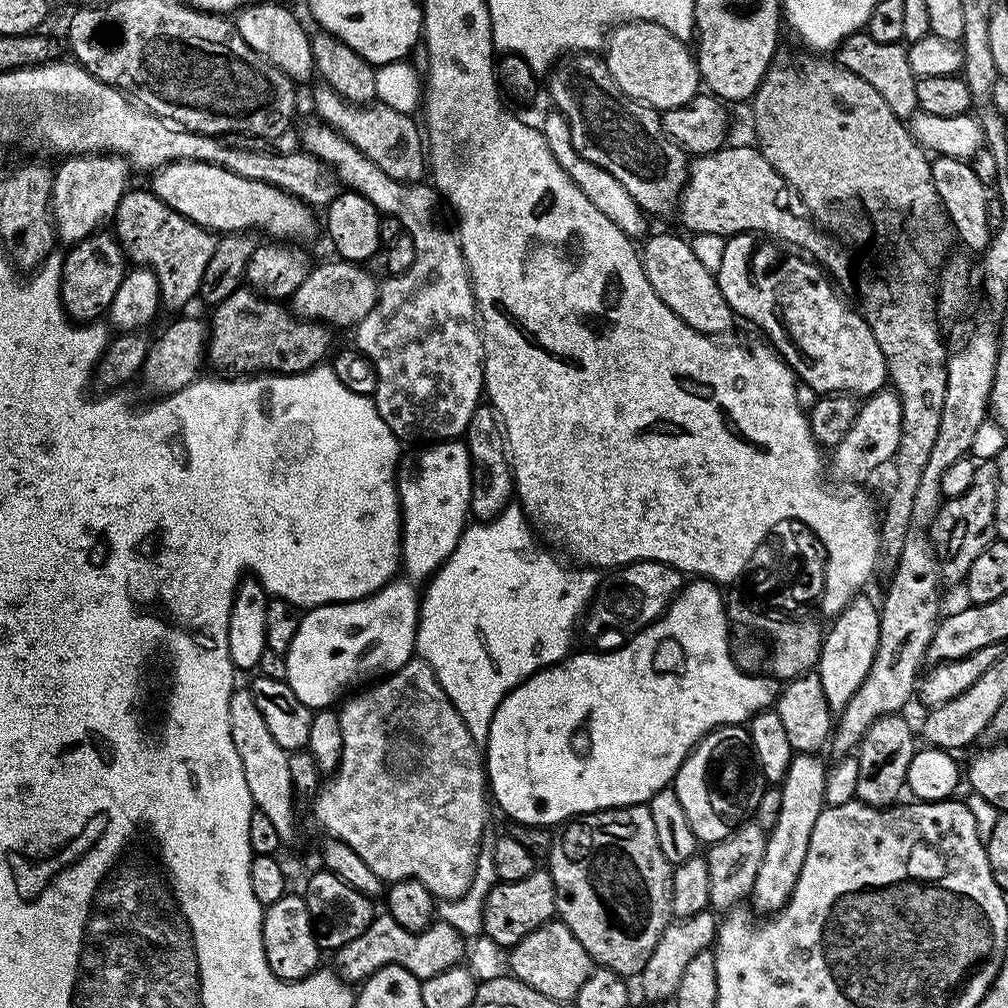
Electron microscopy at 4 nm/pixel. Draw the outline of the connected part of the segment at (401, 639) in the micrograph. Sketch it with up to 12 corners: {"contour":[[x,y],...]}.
{"contour":[[393,578],[301,615],[284,656],[298,702],[331,709],[413,659],[418,588]]}

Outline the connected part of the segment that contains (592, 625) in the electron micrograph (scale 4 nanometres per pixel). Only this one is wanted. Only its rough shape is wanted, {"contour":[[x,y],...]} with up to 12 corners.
{"contour":[[653,560],[625,564],[595,589],[588,632],[653,624],[686,583]]}

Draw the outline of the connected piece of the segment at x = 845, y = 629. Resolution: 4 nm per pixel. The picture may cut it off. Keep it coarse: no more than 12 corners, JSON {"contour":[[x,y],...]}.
{"contour":[[857,594],[835,615],[816,671],[839,712],[869,673],[881,634]]}

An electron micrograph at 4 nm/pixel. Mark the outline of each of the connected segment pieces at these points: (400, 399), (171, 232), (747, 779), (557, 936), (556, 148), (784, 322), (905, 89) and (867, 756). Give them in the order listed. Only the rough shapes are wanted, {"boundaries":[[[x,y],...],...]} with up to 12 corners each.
{"boundaries":[[[327,125],[301,147],[398,218],[410,270],[354,329],[382,422],[463,437],[484,337],[435,187],[390,179]],[[125,191],[114,235],[156,275],[165,309],[197,299],[209,229]],[[747,727],[707,732],[674,787],[697,841],[726,838],[766,787]],[[559,918],[512,945],[511,975],[571,1001],[594,967]],[[549,112],[542,131],[572,182],[629,238],[649,217],[605,168],[573,154],[568,121]],[[727,237],[726,302],[803,387],[867,398],[888,367],[868,323],[800,254],[763,270]],[[861,30],[834,60],[882,94],[896,116],[917,111],[916,81],[903,43]],[[875,720],[854,755],[856,799],[883,810],[905,791],[914,728]]]}

